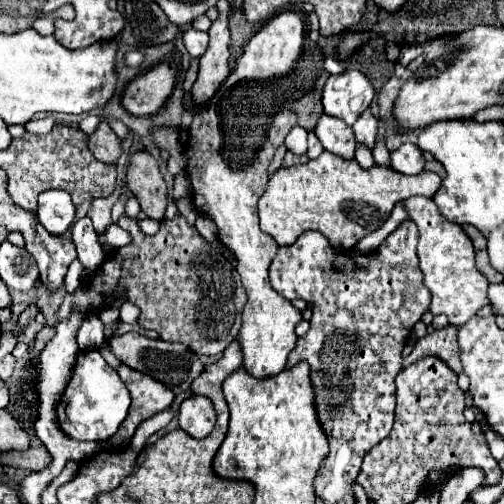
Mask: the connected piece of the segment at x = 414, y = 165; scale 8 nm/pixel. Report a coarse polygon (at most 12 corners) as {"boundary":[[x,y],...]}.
{"boundary":[[416,144],[392,152],[390,166],[402,174],[420,174],[424,156]]}

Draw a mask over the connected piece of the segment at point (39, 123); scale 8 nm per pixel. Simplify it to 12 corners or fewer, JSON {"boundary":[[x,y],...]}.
{"boundary":[[32,118],[26,130],[32,134],[48,134],[54,118]]}

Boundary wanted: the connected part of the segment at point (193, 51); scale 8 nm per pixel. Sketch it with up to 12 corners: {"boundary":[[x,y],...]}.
{"boundary":[[186,30],[182,40],[190,56],[202,56],[208,34]]}

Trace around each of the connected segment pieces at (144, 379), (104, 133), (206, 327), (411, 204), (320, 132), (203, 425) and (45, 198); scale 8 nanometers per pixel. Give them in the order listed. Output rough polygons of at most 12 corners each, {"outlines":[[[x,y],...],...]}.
{"outlines":[[[128,366],[118,374],[132,394],[128,418],[108,444],[130,440],[140,422],[166,410],[172,390]],[[106,122],[88,136],[88,150],[96,160],[114,164],[120,138]],[[176,214],[66,294],[106,310],[124,290],[138,324],[196,354],[222,354],[246,292],[230,260]],[[434,200],[404,202],[416,222],[430,312],[462,326],[488,306],[488,280],[462,226]],[[322,114],[314,132],[328,152],[354,156],[354,132]],[[190,396],[180,406],[180,428],[204,438],[216,424],[210,398]],[[46,190],[36,216],[54,236],[74,224],[74,204],[64,190]]]}

